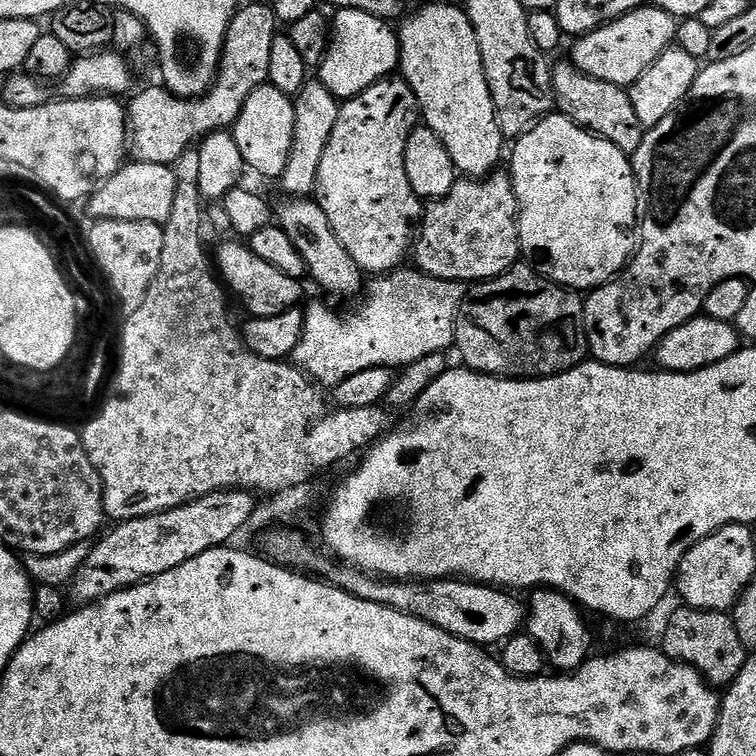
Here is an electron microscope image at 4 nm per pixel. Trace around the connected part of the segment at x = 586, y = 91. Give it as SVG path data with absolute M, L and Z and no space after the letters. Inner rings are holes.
M564 62L551 69L550 96L554 101L555 111L570 118L579 128L587 128L592 135L609 140L629 154L638 150L646 129L638 122L627 91L621 85L585 76L584 73L577 72L570 62Z

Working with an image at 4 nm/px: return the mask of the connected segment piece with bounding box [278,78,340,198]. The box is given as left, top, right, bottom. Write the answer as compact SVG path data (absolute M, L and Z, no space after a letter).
M319 78L305 79L301 88L296 91L294 106L294 136L290 146L290 158L286 158L286 170L278 177L278 184L285 188L292 198L308 198L316 191L316 171L318 162L324 153L326 142L334 128L334 122L340 113L340 104L336 97L326 90Z

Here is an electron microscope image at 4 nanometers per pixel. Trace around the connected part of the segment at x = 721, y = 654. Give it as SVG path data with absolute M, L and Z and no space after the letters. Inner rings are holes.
M680 606L669 618L664 628L662 651L669 660L692 668L702 681L712 686L731 684L749 658L749 653L742 646L742 638L738 638L738 630L734 630L729 613L707 612L687 606Z

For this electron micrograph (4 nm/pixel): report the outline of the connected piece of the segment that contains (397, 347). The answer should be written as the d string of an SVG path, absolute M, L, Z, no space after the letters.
M388 274L373 279L372 293L361 302L360 309L345 320L331 311L312 312L306 308L302 332L292 355L293 365L317 385L334 388L367 368L400 370L427 355L447 353L447 348L453 347L456 338L456 309L462 299L461 289L451 280L434 280L420 274L400 275Z

